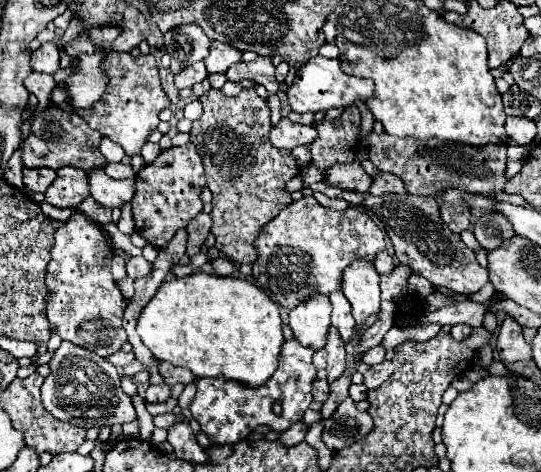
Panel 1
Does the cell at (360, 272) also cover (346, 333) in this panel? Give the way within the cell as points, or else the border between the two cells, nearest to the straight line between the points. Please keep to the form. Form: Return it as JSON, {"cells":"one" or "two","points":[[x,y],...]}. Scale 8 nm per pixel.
{"cells":"two","points":[[341,291],[351,304],[353,319],[358,328]]}

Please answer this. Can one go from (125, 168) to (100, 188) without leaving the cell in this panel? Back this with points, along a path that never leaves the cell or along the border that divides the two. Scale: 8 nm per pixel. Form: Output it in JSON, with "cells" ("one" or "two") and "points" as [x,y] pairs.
{"cells":"two","points":[[103,170],[109,177],[112,177],[113,179],[119,180],[135,177]]}

